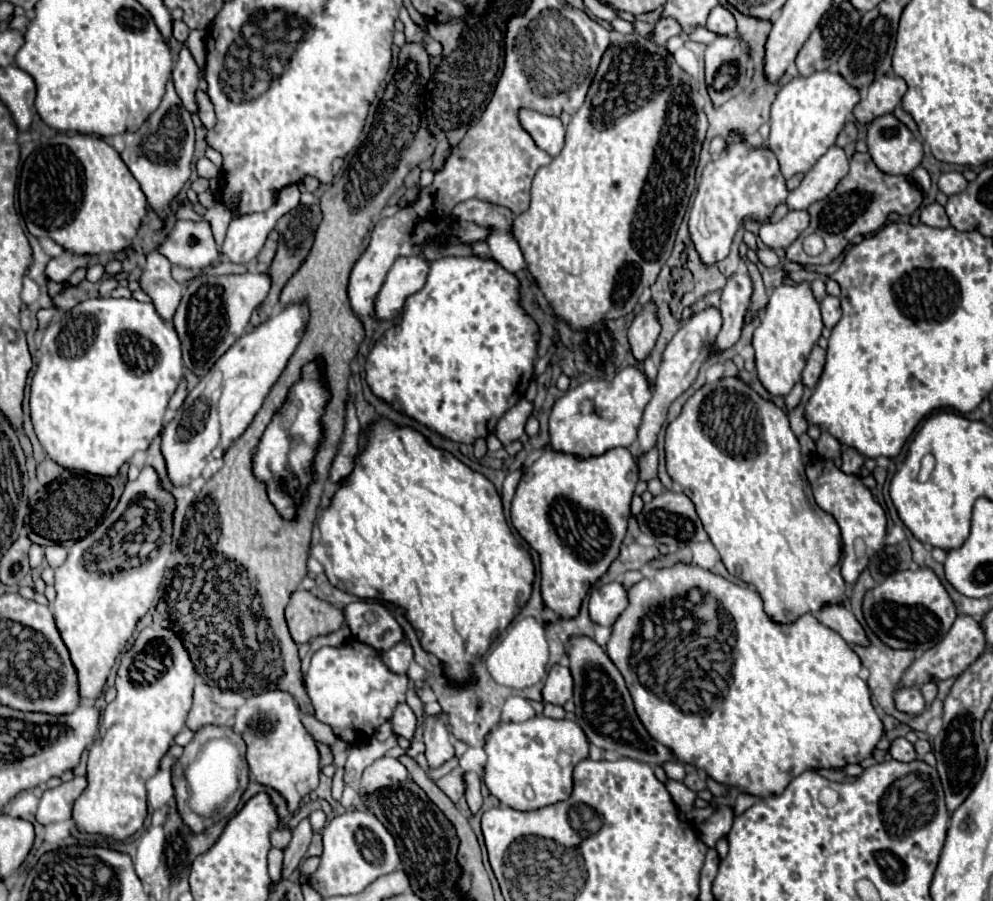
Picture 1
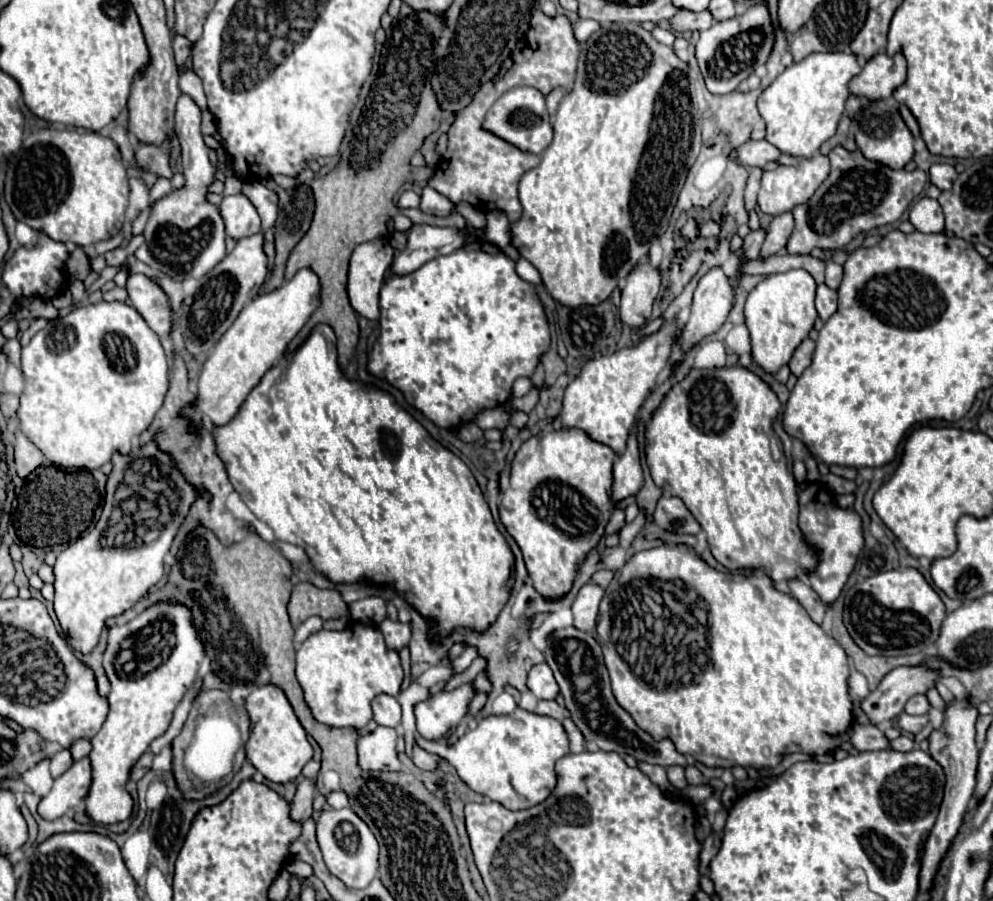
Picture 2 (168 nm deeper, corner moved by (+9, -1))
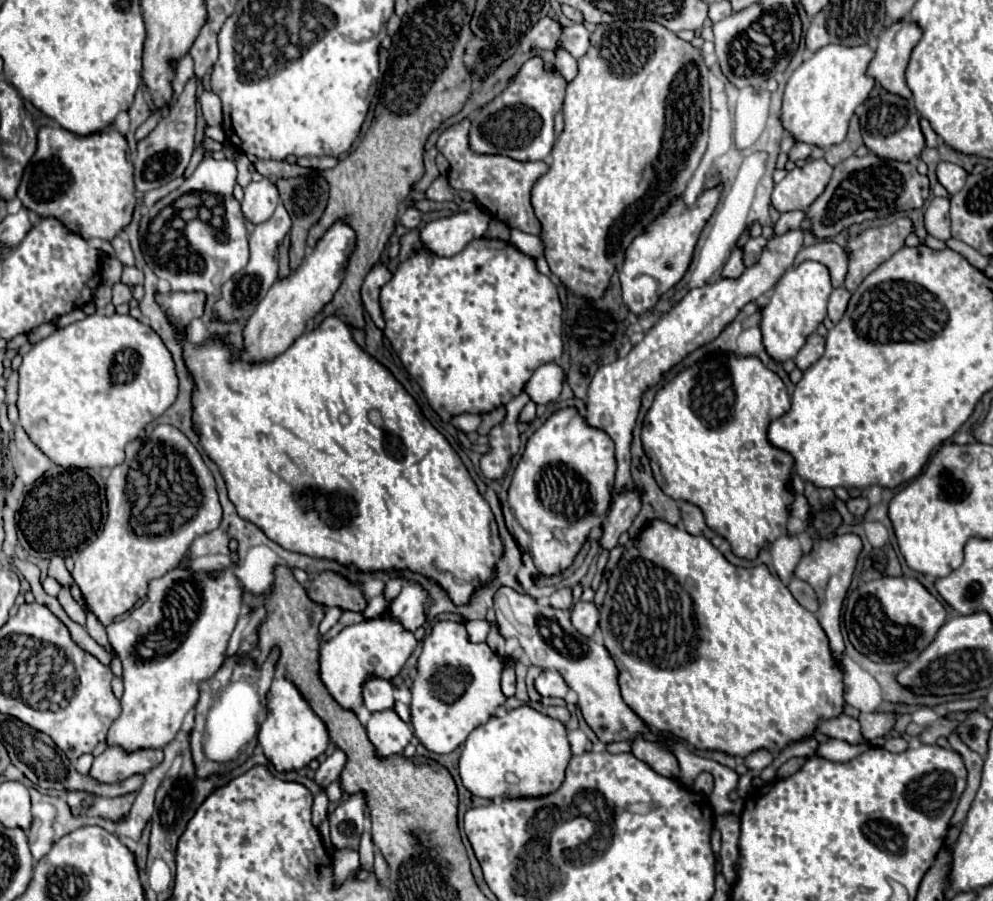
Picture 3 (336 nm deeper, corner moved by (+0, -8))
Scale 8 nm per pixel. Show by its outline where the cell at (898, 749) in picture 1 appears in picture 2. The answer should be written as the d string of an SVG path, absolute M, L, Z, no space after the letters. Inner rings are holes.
M855 724L853 726L853 736L851 736L851 744L857 750L887 750L889 748L889 740L887 736L877 728L877 726L861 726Z

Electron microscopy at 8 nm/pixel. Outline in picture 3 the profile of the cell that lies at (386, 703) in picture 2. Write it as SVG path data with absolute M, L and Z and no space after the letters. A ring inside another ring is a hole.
M368 675L362 685L362 699L368 711L392 709L394 707L394 685L388 679Z

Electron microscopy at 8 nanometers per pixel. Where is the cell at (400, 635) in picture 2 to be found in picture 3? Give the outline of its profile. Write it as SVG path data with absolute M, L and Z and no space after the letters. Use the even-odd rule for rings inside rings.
M406 583L402 587L402 593L390 603L390 611L406 629L416 631L426 621L426 605L428 603L428 591L420 583Z

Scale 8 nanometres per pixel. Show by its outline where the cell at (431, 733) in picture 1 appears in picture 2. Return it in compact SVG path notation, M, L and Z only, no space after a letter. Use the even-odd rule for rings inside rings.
M465 684L451 692L437 692L429 700L415 706L417 732L425 740L441 740L453 726L461 722L475 692L471 684Z

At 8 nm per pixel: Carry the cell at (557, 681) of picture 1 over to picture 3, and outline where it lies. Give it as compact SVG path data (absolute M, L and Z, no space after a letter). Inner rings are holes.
M542 671L536 679L536 689L542 697L566 697L568 685L558 671Z

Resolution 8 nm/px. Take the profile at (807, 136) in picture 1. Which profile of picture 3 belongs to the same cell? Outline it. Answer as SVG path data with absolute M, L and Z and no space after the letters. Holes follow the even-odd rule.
M830 43L812 57L808 57L790 77L784 91L782 101L782 125L790 131L796 141L804 141L808 145L830 147L842 143L848 131L848 121L854 115L856 107L866 101L876 79L866 75L866 67L874 51L868 45L846 47Z

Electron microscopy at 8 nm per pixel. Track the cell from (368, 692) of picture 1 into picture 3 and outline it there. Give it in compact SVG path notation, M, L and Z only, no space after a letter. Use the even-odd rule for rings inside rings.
M386 611L382 617L364 619L362 623L344 627L334 639L322 643L320 677L330 689L330 695L344 709L354 709L358 713L362 707L362 681L366 681L366 673L378 673L378 677L392 679L404 667L416 645L414 633L404 629L404 625Z

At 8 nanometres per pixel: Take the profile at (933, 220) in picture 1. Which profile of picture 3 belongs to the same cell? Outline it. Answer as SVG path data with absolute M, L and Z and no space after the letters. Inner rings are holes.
M934 197L928 205L926 215L924 215L928 233L940 241L950 239L950 215L948 215L948 211L950 211L950 201L946 197Z

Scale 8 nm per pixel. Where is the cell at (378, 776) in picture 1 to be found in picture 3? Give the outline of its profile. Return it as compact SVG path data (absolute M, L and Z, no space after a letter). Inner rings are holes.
M394 709L372 713L366 731L380 757L398 755L412 741L412 727L404 723Z

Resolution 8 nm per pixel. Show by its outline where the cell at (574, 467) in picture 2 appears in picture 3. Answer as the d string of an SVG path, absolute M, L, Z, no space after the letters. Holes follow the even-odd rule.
M566 407L552 413L540 429L536 429L522 453L520 463L514 469L512 483L508 489L508 503L524 531L514 531L514 537L522 551L530 553L540 575L558 575L572 565L576 553L586 541L592 527L600 527L610 509L610 495L614 487L616 459L614 459L614 441L600 429L590 427L586 417L578 409Z

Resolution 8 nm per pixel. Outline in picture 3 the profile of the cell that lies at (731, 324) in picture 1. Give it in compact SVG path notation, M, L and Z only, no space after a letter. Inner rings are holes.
M786 211L780 215L778 223L774 225L774 233L786 233L790 229L800 229L800 223L804 221L806 213L804 211Z

